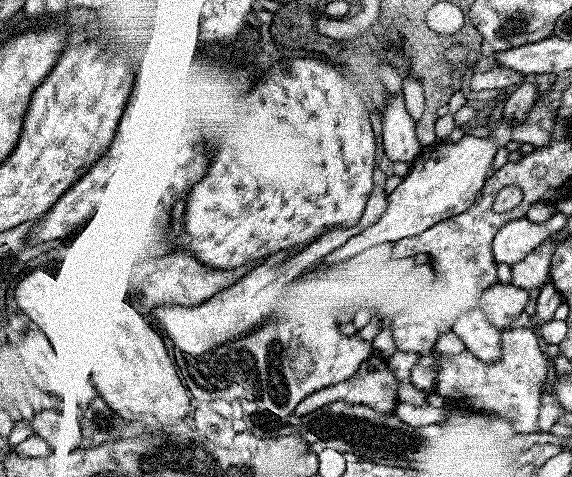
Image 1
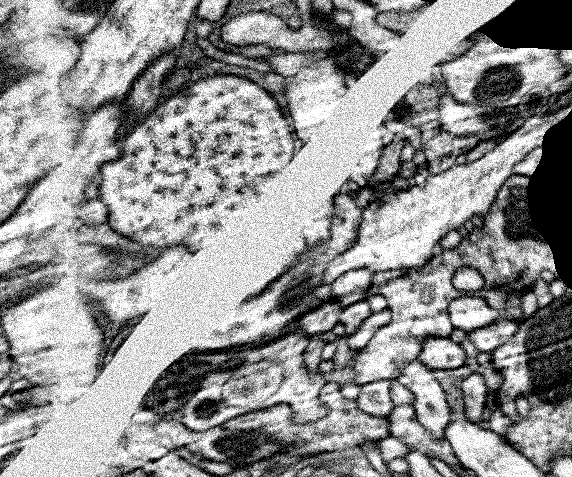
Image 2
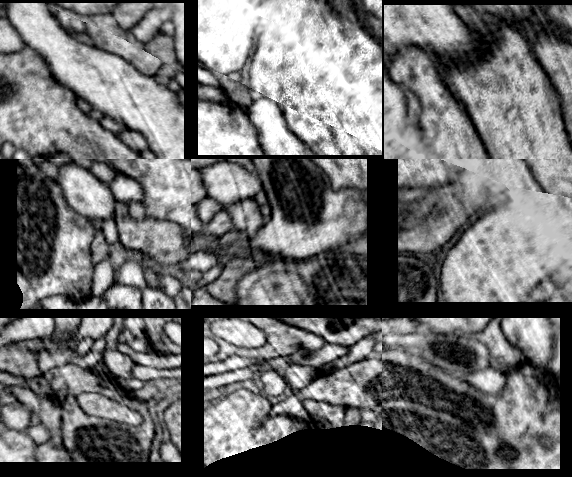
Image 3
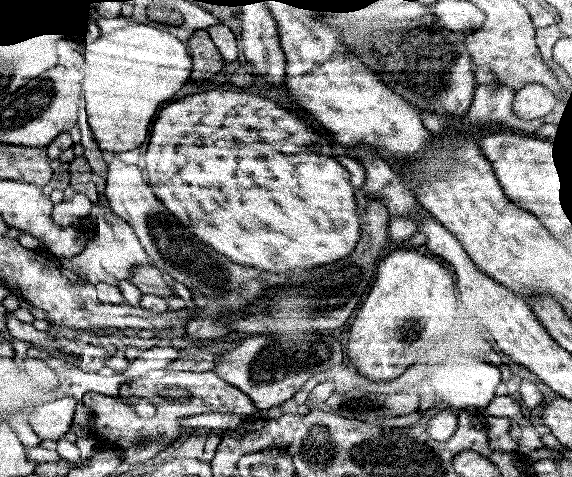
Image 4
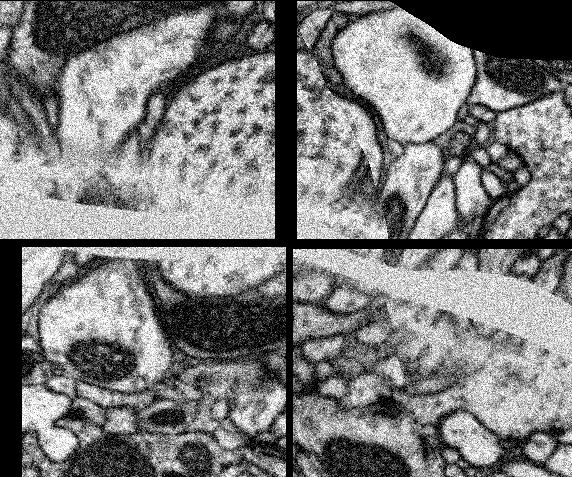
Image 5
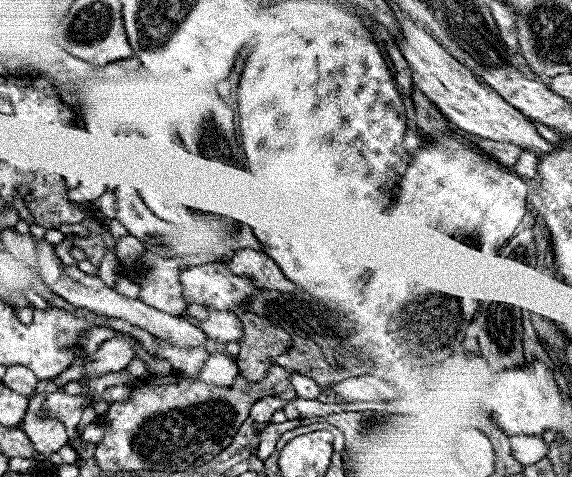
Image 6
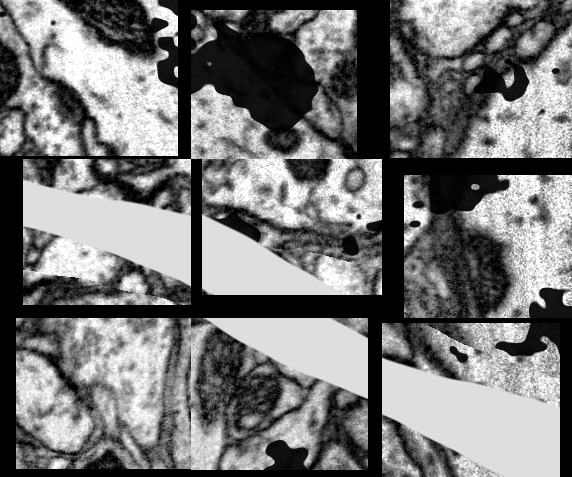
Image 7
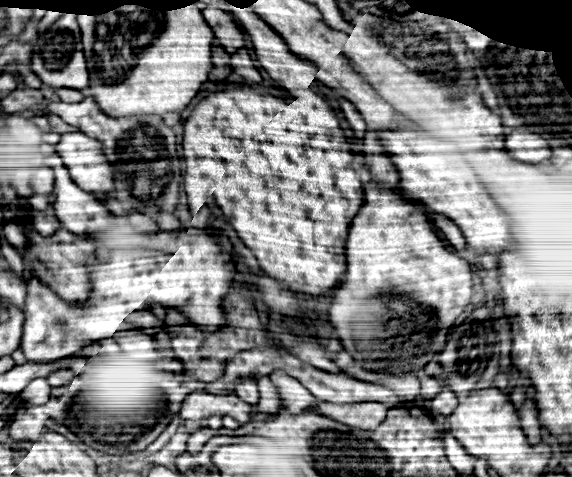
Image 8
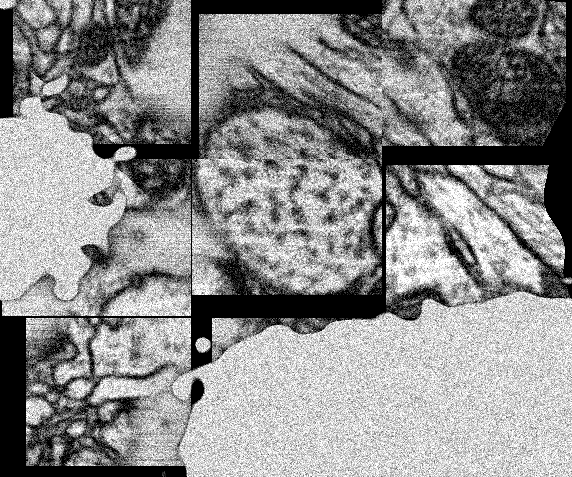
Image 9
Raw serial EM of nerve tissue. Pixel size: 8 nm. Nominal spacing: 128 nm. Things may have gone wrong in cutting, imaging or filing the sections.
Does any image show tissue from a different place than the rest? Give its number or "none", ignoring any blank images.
7

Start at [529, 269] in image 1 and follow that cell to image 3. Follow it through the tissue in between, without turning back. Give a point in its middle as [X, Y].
[91, 199]

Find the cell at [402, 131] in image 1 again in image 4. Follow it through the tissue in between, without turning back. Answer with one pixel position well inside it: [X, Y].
[127, 80]

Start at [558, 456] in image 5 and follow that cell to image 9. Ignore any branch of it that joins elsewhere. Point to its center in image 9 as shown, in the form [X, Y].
[33, 410]

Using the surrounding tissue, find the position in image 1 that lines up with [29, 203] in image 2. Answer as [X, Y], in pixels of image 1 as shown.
[53, 210]

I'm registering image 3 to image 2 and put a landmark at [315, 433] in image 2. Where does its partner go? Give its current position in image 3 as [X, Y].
[232, 352]

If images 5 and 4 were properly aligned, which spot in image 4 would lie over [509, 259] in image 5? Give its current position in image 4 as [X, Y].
[36, 290]

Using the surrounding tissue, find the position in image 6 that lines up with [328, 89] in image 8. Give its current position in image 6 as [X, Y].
[366, 13]

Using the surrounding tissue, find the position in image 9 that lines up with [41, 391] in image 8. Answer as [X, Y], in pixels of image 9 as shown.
[115, 414]

